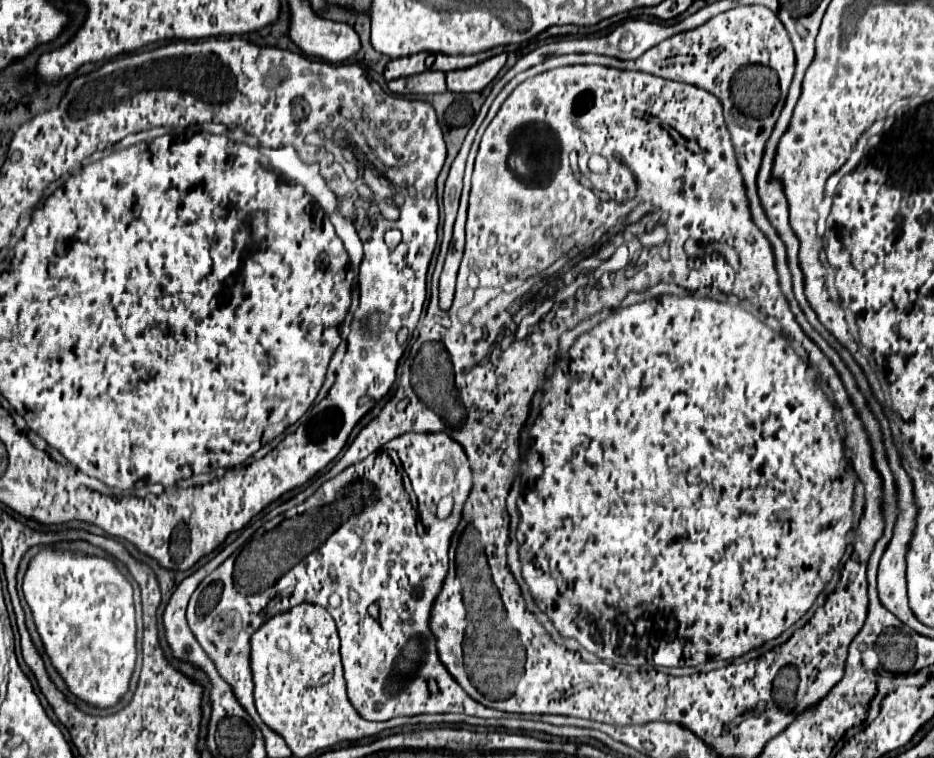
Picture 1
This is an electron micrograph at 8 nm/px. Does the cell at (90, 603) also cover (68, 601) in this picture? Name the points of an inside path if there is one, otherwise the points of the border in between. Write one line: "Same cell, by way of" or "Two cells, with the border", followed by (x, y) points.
Same cell, by way of (79, 605)

